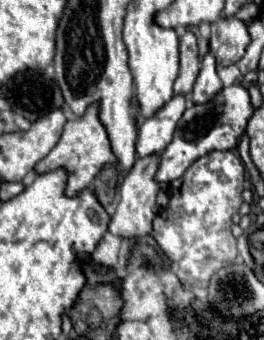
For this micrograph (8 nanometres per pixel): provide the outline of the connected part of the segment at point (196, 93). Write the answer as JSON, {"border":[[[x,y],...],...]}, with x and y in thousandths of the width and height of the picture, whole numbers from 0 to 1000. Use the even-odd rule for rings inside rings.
{"border":[[[788,153],[765,171],[758,218],[720,271],[720,288],[735,306],[780,306],[788,294],[803,294],[803,282],[818,282],[818,271],[833,271],[833,259],[841,259],[841,241],[818,218],[818,171]]]}

